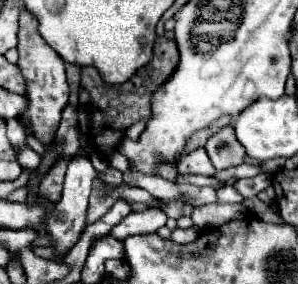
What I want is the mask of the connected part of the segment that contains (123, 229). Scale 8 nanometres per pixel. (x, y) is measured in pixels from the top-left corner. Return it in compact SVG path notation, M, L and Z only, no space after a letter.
M145 210L145 212L133 212L125 220L121 220L113 230L111 236L115 238L127 238L129 234L145 234L145 232L157 232L157 228L165 226L167 216L161 210Z

